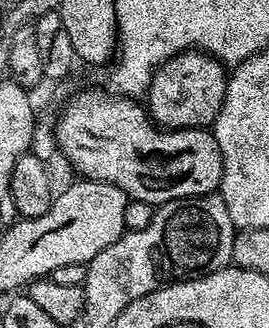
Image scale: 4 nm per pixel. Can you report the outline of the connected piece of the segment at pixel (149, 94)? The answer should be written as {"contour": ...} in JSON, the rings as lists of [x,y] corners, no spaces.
{"contour":[[[189,49],[169,59],[153,75],[151,85],[145,94],[145,108],[156,125],[165,129],[205,129],[214,126],[217,115],[221,111],[221,103],[225,103],[225,91],[229,73],[222,61],[209,53],[200,53],[198,49]]]}

